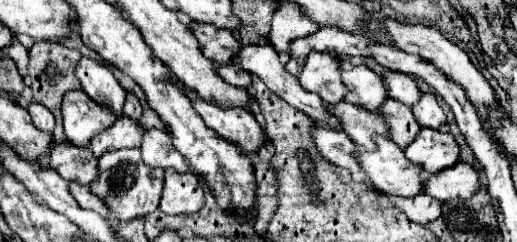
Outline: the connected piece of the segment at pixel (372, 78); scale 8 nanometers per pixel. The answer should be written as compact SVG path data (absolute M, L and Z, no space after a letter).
M354 66L344 70L342 80L346 86L354 88L354 92L346 100L364 106L370 112L378 110L388 100L388 92L382 78L374 74L368 66Z

